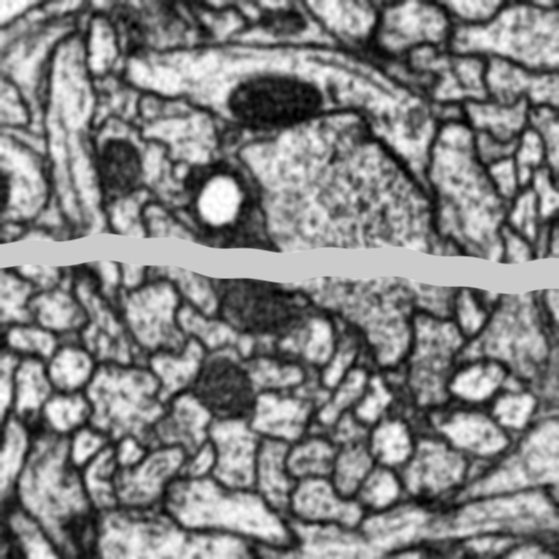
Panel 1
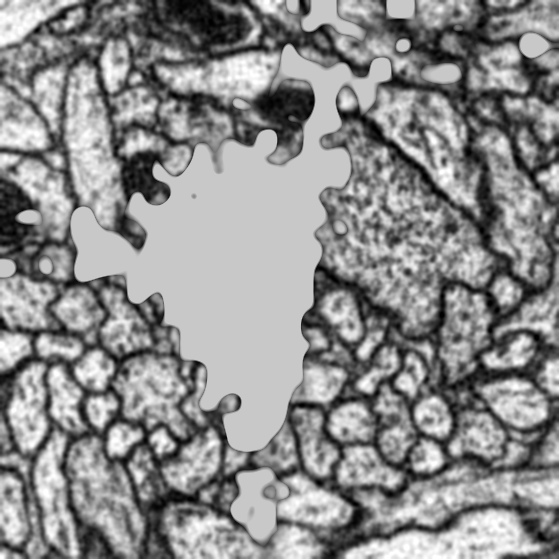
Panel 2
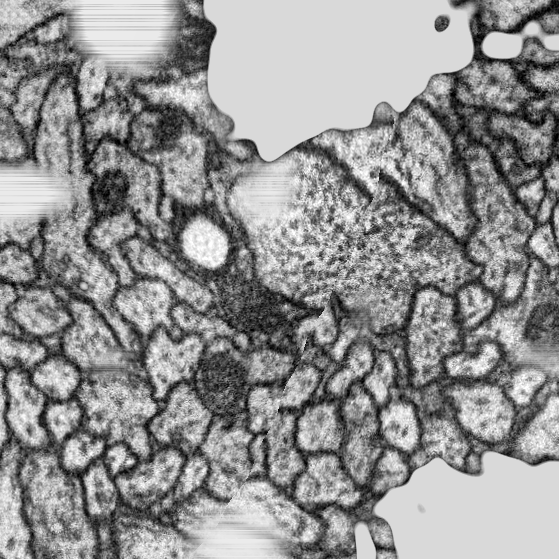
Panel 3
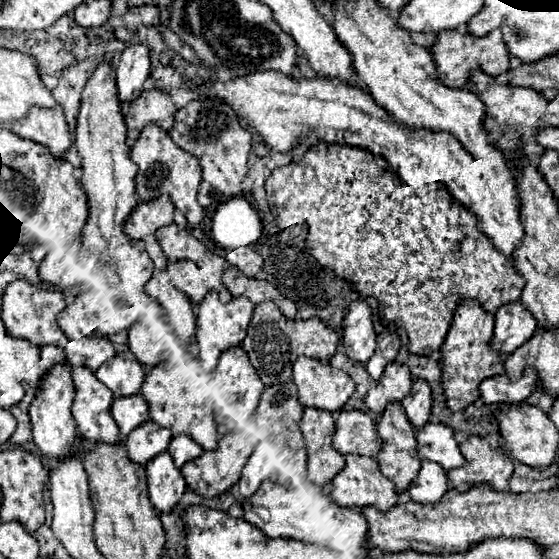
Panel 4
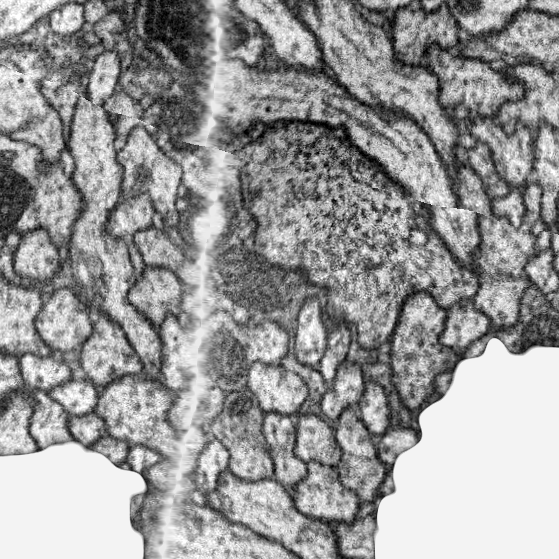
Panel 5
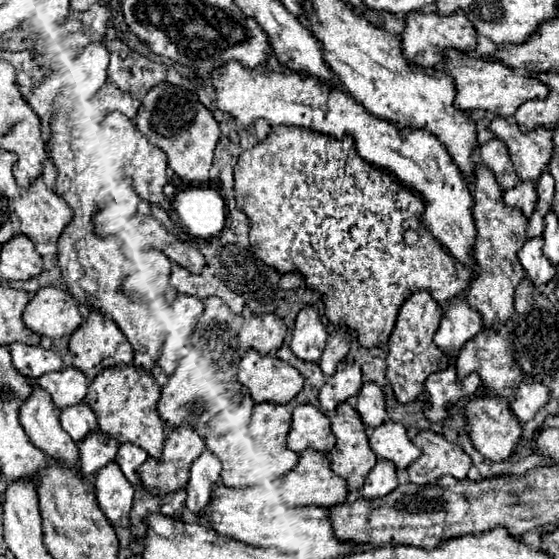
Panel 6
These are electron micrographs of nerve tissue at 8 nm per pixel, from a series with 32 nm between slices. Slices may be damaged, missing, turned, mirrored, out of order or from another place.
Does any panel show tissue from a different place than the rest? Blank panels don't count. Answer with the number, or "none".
none

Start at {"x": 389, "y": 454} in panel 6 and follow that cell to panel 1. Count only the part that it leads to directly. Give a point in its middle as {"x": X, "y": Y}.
{"x": 391, "y": 445}

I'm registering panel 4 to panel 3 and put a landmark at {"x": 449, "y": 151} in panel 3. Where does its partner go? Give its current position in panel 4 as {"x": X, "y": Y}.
{"x": 496, "y": 160}

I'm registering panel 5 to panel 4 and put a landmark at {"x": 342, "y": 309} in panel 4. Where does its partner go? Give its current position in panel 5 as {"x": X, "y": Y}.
{"x": 293, "y": 307}

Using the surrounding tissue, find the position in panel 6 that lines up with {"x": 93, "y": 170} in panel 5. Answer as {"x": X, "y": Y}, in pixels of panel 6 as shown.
{"x": 76, "y": 175}

